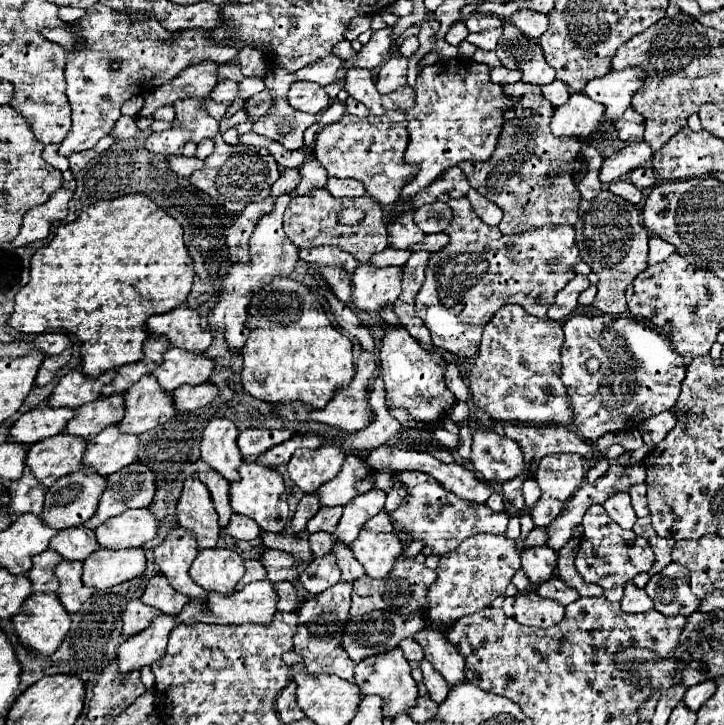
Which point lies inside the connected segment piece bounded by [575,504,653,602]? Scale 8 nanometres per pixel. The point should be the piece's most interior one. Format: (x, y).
(607, 555)

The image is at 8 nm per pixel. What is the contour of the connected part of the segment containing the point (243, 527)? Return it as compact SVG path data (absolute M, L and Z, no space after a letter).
M233 514L229 524L225 526L225 532L237 540L255 540L261 532L257 522L253 518L247 518L243 514Z

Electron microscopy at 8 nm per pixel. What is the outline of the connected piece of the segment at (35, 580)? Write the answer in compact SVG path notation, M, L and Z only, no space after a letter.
M45 550L37 556L33 556L33 568L29 570L27 578L31 580L33 592L57 592L59 582L55 580L55 564L59 564L63 558L53 552L53 550Z

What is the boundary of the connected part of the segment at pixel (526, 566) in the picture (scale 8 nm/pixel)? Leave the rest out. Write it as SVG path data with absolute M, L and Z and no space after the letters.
M549 546L525 548L525 552L521 554L521 564L529 580L535 584L541 584L553 576L557 566L557 552Z

